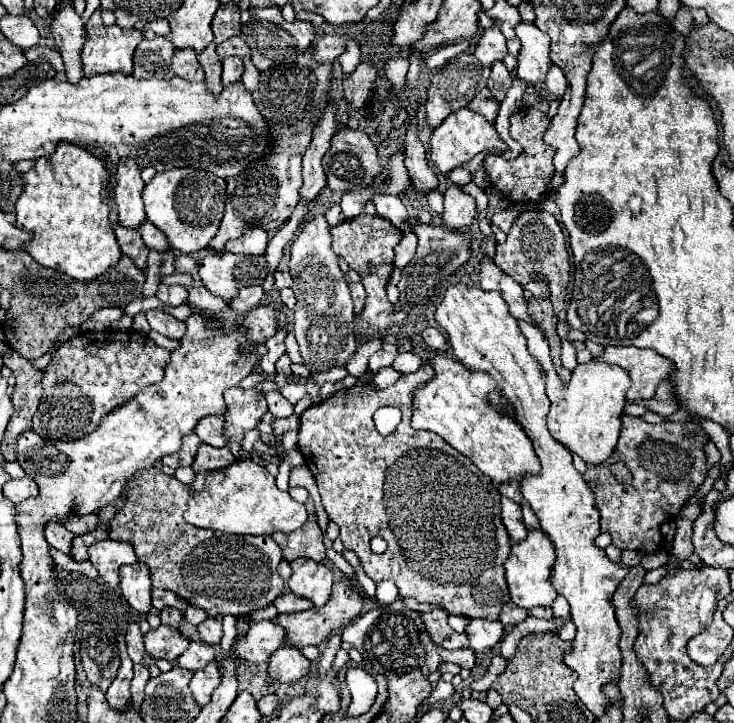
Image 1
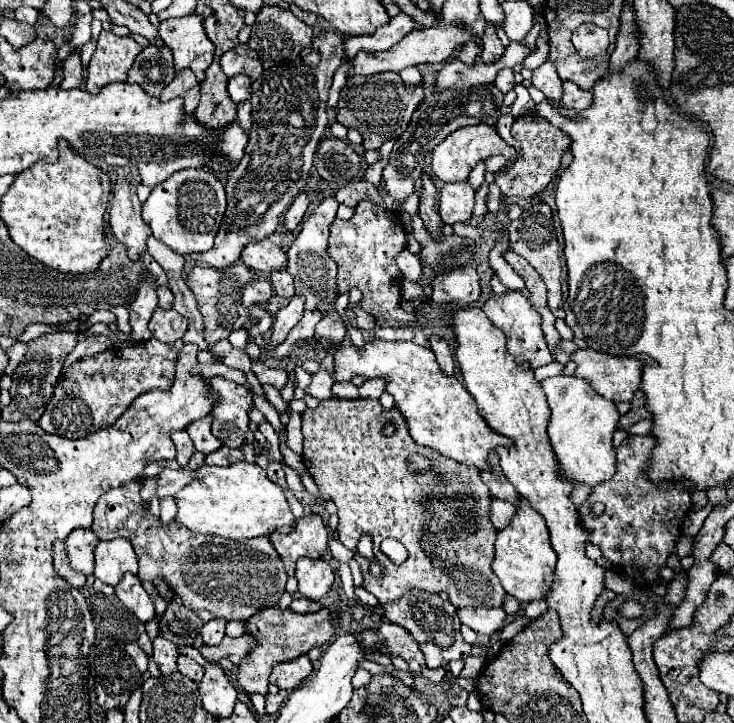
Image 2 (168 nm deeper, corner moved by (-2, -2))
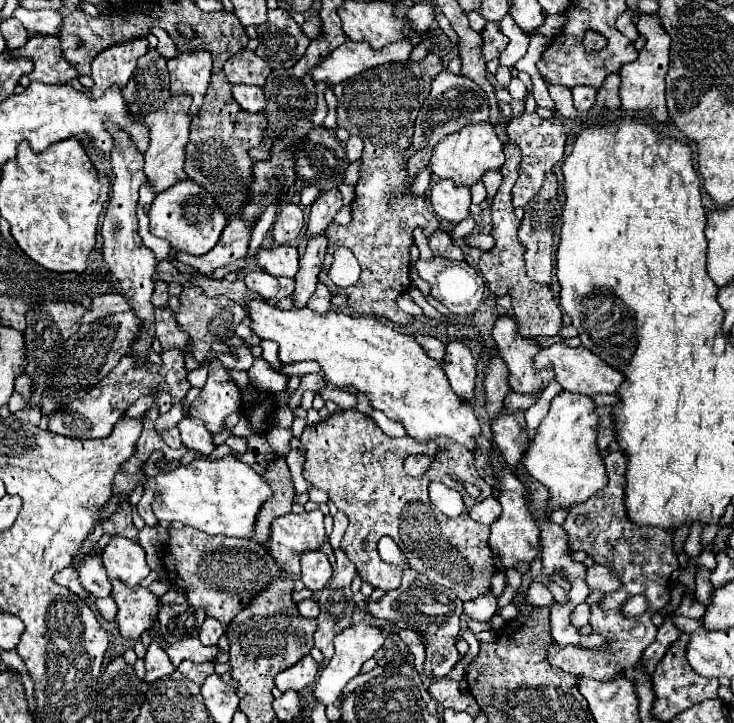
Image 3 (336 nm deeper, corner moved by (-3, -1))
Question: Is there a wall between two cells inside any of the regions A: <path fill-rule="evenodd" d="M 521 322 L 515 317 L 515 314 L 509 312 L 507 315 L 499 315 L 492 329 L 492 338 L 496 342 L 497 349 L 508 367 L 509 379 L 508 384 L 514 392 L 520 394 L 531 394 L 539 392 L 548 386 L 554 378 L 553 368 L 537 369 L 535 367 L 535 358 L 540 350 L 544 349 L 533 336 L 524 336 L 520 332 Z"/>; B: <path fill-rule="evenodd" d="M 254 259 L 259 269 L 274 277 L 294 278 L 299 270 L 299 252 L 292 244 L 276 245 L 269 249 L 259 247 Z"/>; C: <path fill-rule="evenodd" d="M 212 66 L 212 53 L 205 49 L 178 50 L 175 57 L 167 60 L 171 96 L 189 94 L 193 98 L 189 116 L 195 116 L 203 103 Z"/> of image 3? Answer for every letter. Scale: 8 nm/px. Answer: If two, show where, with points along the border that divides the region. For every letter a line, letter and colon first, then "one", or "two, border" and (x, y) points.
A: one
B: one
C: one

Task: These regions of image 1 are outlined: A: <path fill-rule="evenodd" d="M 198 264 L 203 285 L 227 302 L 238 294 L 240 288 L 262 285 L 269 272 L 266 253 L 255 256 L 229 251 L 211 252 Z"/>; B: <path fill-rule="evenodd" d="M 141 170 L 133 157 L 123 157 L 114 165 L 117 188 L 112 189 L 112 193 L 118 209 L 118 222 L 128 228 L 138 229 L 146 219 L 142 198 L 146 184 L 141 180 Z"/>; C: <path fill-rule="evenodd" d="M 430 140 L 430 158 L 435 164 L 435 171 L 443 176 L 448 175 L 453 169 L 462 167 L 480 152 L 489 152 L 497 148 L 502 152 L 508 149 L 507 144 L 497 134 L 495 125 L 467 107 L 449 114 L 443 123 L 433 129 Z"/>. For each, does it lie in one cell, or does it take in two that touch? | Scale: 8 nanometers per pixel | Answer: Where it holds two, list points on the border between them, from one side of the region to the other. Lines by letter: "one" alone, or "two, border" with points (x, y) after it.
A: one
B: one
C: one

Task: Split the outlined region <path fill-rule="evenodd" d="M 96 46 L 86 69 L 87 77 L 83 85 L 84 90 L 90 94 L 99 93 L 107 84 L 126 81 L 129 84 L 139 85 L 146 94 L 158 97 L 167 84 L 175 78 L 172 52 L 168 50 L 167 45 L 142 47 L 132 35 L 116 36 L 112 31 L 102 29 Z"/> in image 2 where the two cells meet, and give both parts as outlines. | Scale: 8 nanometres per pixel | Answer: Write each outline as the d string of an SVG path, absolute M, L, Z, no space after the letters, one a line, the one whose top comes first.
M105 29L101 30L96 46L83 85L90 94L99 93L107 84L126 81L135 57L143 51L132 35L116 36Z
M148 45L135 57L126 82L139 85L146 94L158 97L175 75L172 52L167 45Z

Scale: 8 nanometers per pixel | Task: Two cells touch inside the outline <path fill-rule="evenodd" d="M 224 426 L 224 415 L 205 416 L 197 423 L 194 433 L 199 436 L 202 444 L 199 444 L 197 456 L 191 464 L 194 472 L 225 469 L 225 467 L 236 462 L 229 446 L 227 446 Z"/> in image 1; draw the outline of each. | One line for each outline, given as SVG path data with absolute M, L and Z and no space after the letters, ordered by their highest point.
M210 415L201 418L195 427L194 433L204 444L220 448L227 445L224 435L225 417L224 415Z
M199 444L197 448L197 456L195 461L191 464L194 472L214 471L219 469L225 469L233 462L236 462L234 455L231 454L229 446L222 446L220 448L214 448L209 444Z

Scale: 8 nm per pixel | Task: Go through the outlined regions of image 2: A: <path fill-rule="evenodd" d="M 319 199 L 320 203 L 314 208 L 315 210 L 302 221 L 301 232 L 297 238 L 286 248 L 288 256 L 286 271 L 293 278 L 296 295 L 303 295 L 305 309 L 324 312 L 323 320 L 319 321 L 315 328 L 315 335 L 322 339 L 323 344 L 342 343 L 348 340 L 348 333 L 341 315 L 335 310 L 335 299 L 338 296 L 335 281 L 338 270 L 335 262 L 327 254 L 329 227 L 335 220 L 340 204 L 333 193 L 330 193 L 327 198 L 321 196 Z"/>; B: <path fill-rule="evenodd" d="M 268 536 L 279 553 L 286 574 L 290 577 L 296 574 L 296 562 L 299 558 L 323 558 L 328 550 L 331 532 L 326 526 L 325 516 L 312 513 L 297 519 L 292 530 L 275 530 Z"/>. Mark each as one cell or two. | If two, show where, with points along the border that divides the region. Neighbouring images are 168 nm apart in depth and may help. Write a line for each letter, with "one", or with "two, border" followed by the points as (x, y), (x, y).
A: one
B: one

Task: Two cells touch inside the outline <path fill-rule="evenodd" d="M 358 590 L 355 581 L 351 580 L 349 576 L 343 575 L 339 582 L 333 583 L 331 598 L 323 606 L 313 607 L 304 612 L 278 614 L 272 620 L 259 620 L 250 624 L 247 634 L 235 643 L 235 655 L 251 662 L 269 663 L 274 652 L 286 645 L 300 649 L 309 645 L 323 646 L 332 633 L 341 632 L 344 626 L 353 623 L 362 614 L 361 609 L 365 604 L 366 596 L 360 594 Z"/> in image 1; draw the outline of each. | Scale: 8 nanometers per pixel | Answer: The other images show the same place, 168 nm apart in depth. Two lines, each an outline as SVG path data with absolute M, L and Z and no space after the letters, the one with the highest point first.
M343 575L339 582L333 583L331 598L323 606L313 607L304 612L278 614L274 620L281 624L282 628L285 628L288 645L300 649L309 645L321 647L328 641L332 633L341 632L344 626L353 623L362 614L361 609L365 604L366 596L360 594L358 590L355 581L351 580L349 576Z
M259 620L250 624L245 636L235 643L235 655L251 662L269 663L279 648L288 645L287 632L276 620Z

